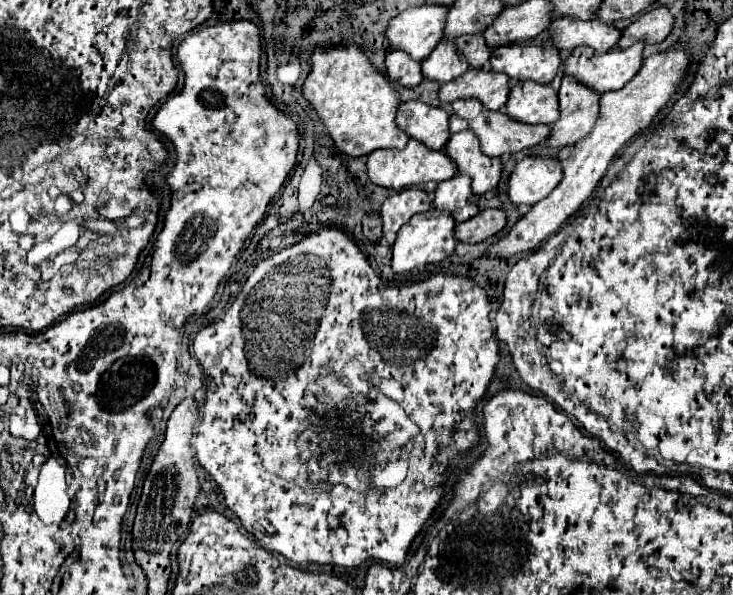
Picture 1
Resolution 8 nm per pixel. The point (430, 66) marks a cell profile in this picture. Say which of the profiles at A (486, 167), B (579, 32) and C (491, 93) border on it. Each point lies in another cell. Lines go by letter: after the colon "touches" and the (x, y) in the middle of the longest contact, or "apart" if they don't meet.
A: apart
B: apart
C: touches (455, 78)

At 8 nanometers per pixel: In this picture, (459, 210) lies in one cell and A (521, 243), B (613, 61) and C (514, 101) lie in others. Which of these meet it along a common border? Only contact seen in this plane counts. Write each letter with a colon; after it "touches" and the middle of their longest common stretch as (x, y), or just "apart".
A: apart
B: apart
C: apart

